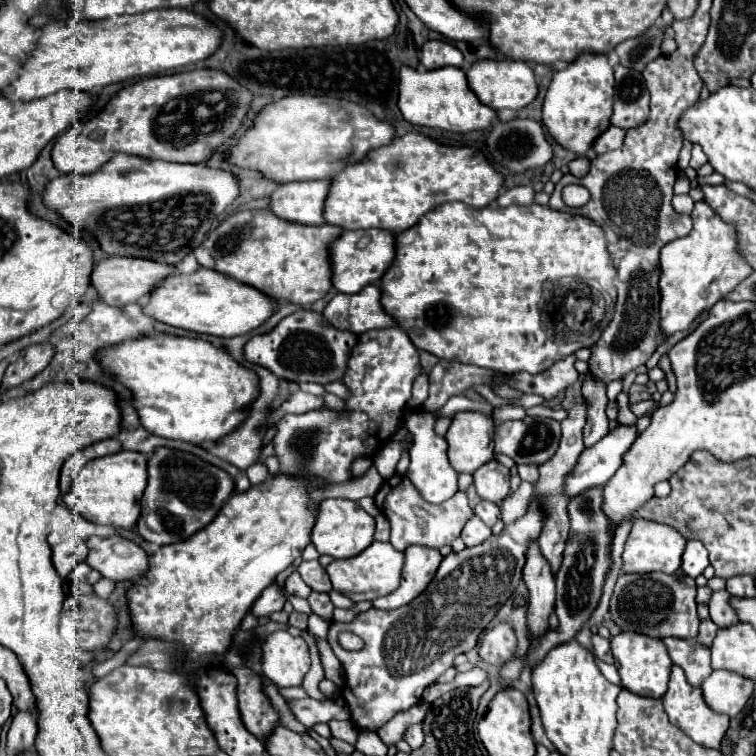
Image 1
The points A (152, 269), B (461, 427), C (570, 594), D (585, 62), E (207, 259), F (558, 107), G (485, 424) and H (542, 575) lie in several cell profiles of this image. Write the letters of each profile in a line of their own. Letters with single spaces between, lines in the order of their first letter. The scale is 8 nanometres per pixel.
A
B G
C
D F
E
H

